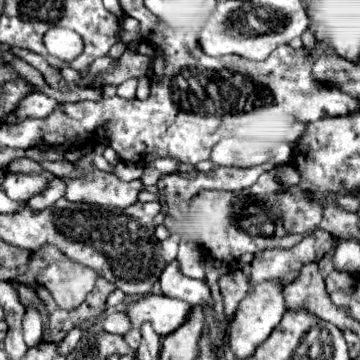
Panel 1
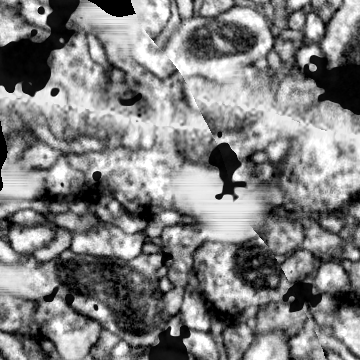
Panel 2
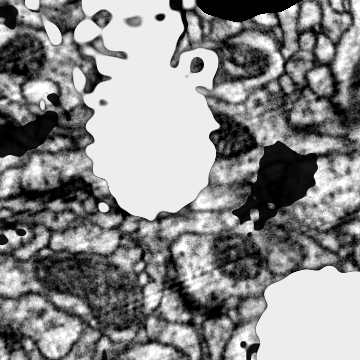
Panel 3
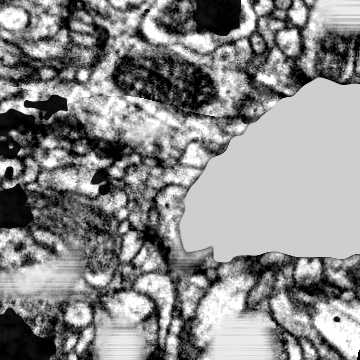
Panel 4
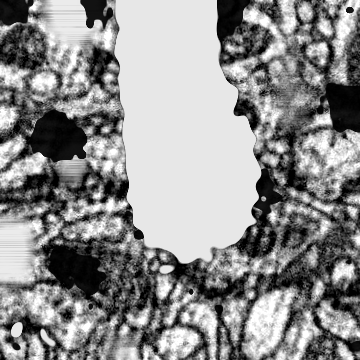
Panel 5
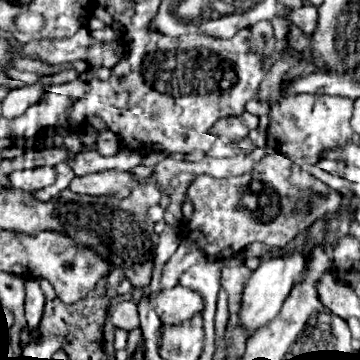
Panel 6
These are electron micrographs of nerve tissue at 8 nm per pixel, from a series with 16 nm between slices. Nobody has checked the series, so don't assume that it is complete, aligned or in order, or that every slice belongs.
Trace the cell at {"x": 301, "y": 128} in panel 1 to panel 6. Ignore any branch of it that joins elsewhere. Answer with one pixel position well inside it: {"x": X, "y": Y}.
{"x": 255, "y": 107}

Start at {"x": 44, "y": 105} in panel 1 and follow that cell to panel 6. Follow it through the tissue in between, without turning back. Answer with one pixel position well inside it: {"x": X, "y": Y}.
{"x": 18, "y": 100}

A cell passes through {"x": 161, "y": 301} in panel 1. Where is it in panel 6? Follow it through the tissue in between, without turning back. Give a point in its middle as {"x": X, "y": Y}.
{"x": 176, "y": 305}

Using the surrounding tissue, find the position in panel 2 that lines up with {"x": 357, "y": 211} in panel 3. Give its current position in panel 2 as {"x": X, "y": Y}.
{"x": 359, "y": 193}

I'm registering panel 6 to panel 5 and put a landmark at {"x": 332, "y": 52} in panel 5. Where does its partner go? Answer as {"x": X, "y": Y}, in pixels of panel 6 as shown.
{"x": 319, "y": 19}

